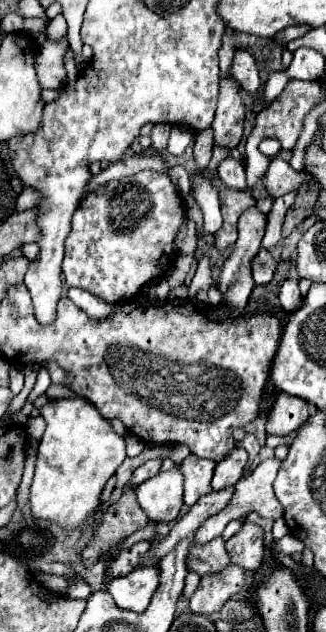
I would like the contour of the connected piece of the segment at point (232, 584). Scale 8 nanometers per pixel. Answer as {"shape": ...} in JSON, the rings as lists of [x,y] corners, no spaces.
{"shape":[[[229,564],[225,570],[207,574],[201,578],[195,594],[189,600],[189,608],[193,614],[213,614],[219,612],[221,606],[241,590],[249,572],[241,566]]]}

